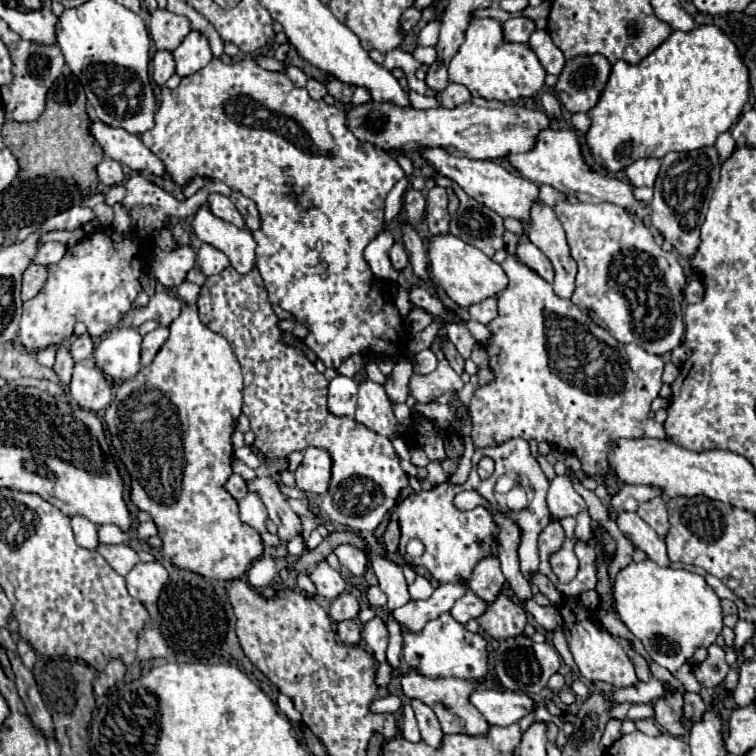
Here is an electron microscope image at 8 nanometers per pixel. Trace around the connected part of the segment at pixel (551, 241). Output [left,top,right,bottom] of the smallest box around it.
[527,201,575,299]

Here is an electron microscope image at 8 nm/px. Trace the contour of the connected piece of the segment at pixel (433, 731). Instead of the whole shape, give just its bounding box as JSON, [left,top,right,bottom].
[411,701,443,749]

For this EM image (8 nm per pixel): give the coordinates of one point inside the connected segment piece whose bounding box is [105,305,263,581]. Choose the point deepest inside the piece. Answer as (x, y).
(171, 424)

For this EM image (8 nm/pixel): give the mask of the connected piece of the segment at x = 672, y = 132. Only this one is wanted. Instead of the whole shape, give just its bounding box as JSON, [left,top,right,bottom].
[587,25,751,171]

